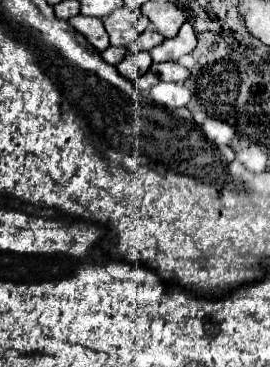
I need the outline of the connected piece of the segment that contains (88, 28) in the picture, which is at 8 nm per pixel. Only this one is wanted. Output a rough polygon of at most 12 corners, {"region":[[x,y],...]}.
{"region":[[74,16],[68,20],[86,40],[104,52],[110,46],[100,18]]}

